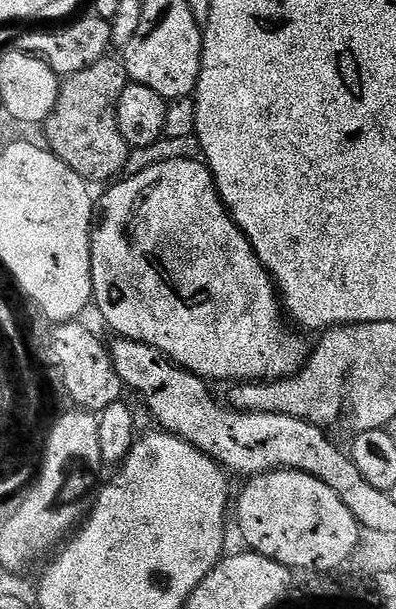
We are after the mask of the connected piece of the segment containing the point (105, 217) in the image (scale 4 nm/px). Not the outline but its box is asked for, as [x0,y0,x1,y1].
[91,158,311,384]

